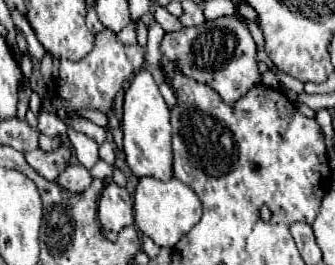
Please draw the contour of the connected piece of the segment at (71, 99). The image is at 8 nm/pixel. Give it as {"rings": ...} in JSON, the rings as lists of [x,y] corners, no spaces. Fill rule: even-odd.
{"rings":[[[102,30],[100,34],[96,34],[96,46],[86,58],[82,58],[80,62],[72,62],[68,58],[59,60],[58,88],[66,110],[74,116],[78,116],[78,108],[108,112],[124,80],[128,80],[142,66],[144,66],[144,48],[140,44],[124,46],[116,40],[114,32]]]}

